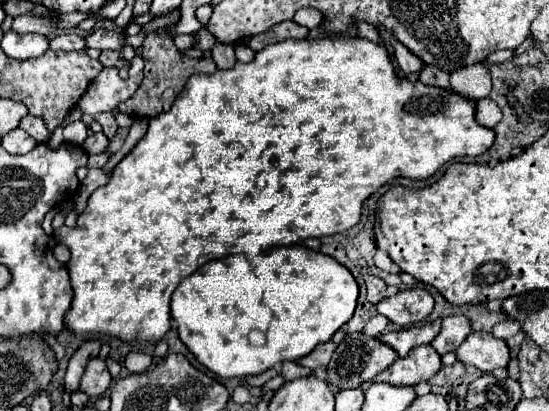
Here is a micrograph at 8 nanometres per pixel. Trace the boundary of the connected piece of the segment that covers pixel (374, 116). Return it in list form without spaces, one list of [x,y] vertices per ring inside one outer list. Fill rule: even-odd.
[[[336,34],[336,36],[332,36],[332,38],[314,38],[314,40],[312,40],[312,38],[302,38],[302,40],[290,38],[290,40],[284,40],[284,42],[268,44],[268,46],[262,48],[262,50],[254,56],[254,60],[248,62],[248,64],[236,62],[236,66],[230,68],[230,70],[216,70],[214,74],[194,74],[194,76],[190,76],[190,80],[186,82],[186,88],[178,94],[178,100],[174,100],[172,108],[170,108],[168,112],[164,112],[164,114],[152,118],[146,136],[144,136],[144,138],[142,138],[142,140],[140,140],[140,142],[138,142],[138,144],[136,144],[136,146],[134,146],[120,162],[118,162],[118,166],[112,170],[110,182],[108,182],[106,186],[102,186],[102,188],[98,188],[98,190],[92,192],[86,210],[78,216],[76,228],[66,228],[66,226],[62,226],[62,228],[58,228],[58,230],[54,232],[56,242],[66,244],[66,246],[70,248],[70,252],[72,252],[72,258],[70,258],[70,262],[66,264],[66,268],[68,268],[68,274],[70,274],[74,298],[72,298],[70,310],[66,312],[64,322],[68,324],[70,330],[74,330],[76,334],[82,334],[82,336],[90,336],[90,334],[110,334],[110,336],[118,336],[118,338],[122,338],[122,340],[126,340],[126,342],[132,342],[132,340],[140,340],[140,342],[152,340],[152,342],[158,342],[158,340],[162,340],[162,336],[170,330],[170,320],[172,320],[172,318],[170,318],[170,296],[172,296],[172,292],[176,290],[176,286],[180,284],[182,278],[190,276],[190,274],[196,272],[202,264],[206,264],[206,262],[210,262],[210,260],[218,260],[218,258],[224,258],[224,256],[230,256],[230,254],[240,254],[246,246],[254,246],[254,244],[258,244],[260,248],[270,248],[270,246],[290,246],[290,244],[296,244],[298,240],[320,238],[320,236],[330,236],[330,234],[336,234],[336,232],[346,232],[346,230],[350,230],[350,228],[360,220],[360,210],[362,210],[364,200],[366,200],[372,192],[376,192],[378,188],[382,188],[384,184],[390,184],[394,178],[426,180],[426,178],[430,178],[442,164],[446,164],[448,160],[452,160],[452,158],[456,158],[456,156],[480,156],[480,154],[484,154],[484,152],[494,144],[496,134],[494,134],[492,128],[480,126],[480,124],[474,120],[474,114],[476,114],[476,100],[464,98],[462,94],[452,92],[452,90],[444,90],[444,88],[436,88],[436,86],[426,86],[426,84],[422,84],[422,82],[410,82],[408,78],[398,78],[398,76],[394,74],[394,68],[392,68],[392,62],[390,62],[388,54],[386,54],[386,48],[380,46],[380,44],[374,44],[374,42],[366,40],[366,38],[360,38],[360,36],[352,38],[352,36]]]

